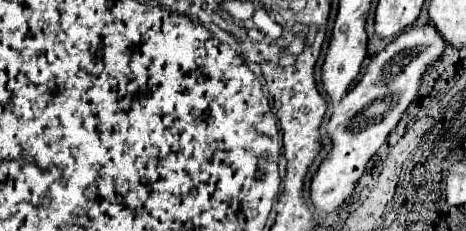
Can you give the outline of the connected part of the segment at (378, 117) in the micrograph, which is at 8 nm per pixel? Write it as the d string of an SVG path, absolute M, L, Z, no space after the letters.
M428 23L424 27L404 31L368 63L360 83L348 95L344 95L328 121L332 153L320 165L310 185L310 201L318 211L332 213L350 199L368 161L386 143L388 135L394 131L404 111L418 97L424 73L428 71L428 67L440 61L444 49L446 43L442 35L432 23Z

